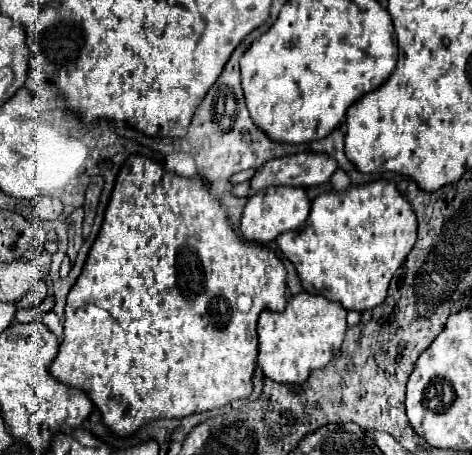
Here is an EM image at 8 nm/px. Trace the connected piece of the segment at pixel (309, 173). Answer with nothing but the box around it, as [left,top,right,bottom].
[252,152,338,192]

